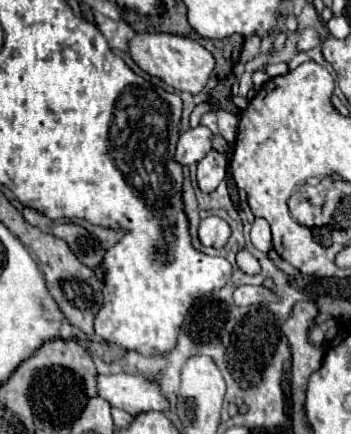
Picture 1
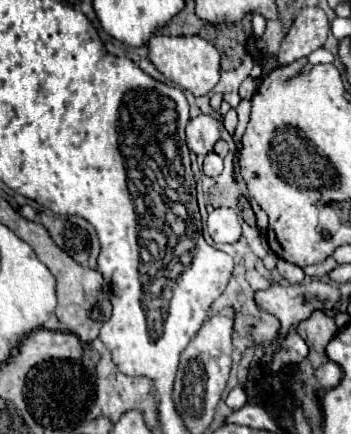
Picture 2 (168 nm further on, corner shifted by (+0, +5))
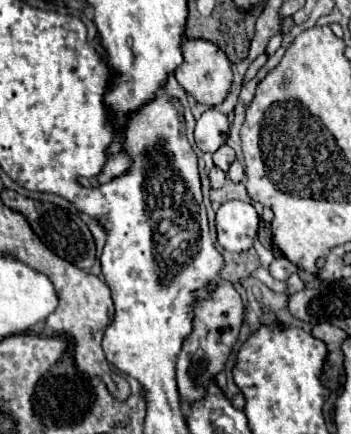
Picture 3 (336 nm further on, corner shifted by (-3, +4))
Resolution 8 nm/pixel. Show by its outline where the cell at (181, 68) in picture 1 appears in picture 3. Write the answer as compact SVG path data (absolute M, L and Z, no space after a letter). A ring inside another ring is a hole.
M184 39L182 53L184 53L184 63L174 73L178 83L198 103L204 103L210 107L220 105L228 97L228 91L230 91L232 79L234 79L232 69L230 69L230 59L226 57L226 53L222 49L218 49L214 43L202 41L202 39Z

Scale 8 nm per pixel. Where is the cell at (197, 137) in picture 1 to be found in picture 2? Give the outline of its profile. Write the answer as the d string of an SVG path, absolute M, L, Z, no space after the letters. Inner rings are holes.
M207 114L191 118L185 134L187 134L189 150L197 156L205 156L205 154L213 152L213 146L219 140L217 122L213 116L207 116Z

